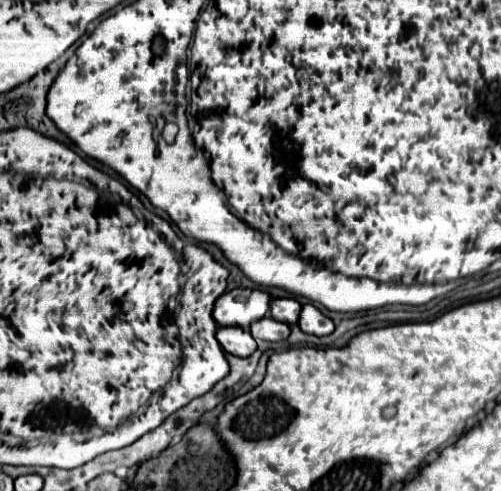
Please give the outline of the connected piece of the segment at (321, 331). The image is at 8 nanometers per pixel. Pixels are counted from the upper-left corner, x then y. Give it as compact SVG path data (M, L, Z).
M312 304L302 306L298 326L302 332L312 334L312 336L330 336L334 332L334 322L328 316L324 316L318 308L314 308Z

